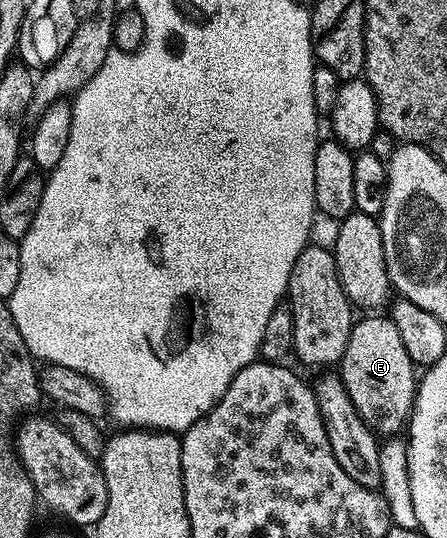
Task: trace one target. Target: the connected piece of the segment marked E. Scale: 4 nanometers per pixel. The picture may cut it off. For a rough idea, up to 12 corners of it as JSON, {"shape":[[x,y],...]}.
{"shape":[[392,317],[352,323],[337,375],[363,423],[402,433],[417,367]]}

